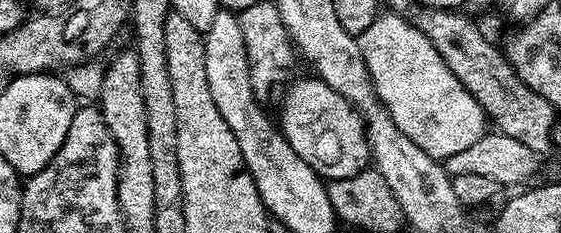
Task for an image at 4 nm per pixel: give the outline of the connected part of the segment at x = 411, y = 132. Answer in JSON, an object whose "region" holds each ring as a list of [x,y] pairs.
{"region":[[[403,29],[388,34],[388,50],[392,54],[368,52],[364,63],[368,65],[372,87],[390,112],[394,124],[403,134],[410,136],[422,152],[443,160],[470,148],[474,140],[485,134],[486,115],[478,100],[474,100],[454,72],[446,68],[442,56],[438,56],[428,37],[421,30]]]}

